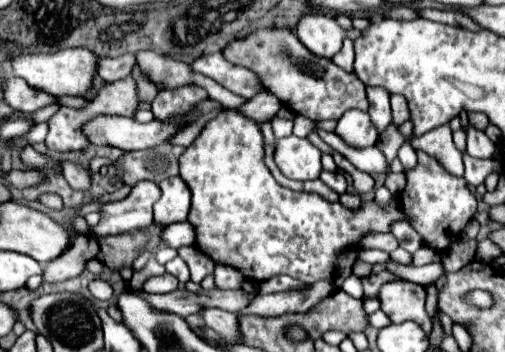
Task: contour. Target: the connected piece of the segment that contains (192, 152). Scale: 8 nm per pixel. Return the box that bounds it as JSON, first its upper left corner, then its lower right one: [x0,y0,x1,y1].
[180,108,406,284]

